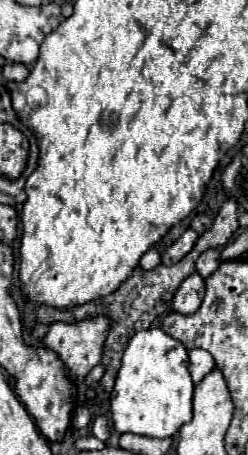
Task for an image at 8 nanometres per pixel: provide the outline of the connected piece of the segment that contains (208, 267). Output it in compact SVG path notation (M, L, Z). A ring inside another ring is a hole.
M215 248L205 250L205 252L199 256L199 260L197 260L197 272L199 272L203 278L207 278L207 276L211 276L211 274L217 270L219 264L221 264L219 250L215 250Z

